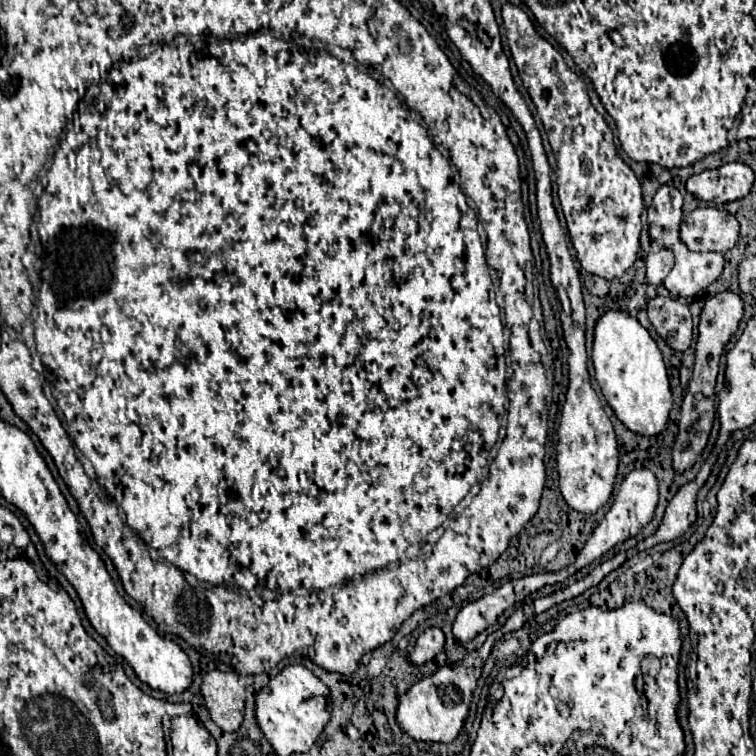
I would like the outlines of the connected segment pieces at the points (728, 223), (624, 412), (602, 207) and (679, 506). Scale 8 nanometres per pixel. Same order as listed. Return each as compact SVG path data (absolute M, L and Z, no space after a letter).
M701 206L683 220L681 240L695 252L727 252L739 240L739 222L727 210Z
M607 310L599 316L595 324L591 360L597 384L607 404L631 432L655 436L665 430L673 406L665 362L655 340L637 318L623 310Z
M503 6L505 36L519 76L529 90L557 158L557 194L577 260L589 274L613 280L637 260L643 196L635 172L619 156L613 132L589 102L585 82L569 70L563 56L537 34L531 18L517 6Z
M703 476L699 480L693 480L685 486L679 488L679 492L673 496L673 500L667 504L665 516L661 526L657 528L657 532L653 536L649 536L645 540L645 546L651 548L659 542L669 542L679 538L695 520L697 520L697 510L695 510L695 500L697 500L697 492L703 486Z

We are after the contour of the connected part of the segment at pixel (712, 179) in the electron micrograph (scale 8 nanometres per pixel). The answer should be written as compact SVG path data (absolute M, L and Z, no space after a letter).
M729 162L715 170L703 170L687 180L687 190L705 202L733 202L751 192L755 174L743 162Z

